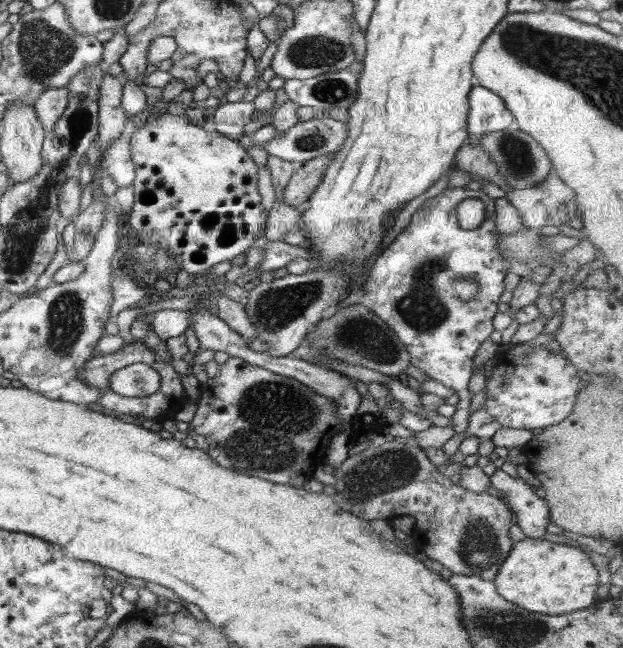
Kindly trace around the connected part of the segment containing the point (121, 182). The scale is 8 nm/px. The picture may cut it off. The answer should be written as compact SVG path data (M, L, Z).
M123 135L112 139L102 153L101 166L120 188L130 186L136 176L130 139Z

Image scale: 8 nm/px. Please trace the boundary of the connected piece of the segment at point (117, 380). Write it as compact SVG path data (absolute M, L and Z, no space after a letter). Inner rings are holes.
M134 363L113 373L109 382L110 389L122 397L149 399L159 392L161 376L155 368L147 364Z

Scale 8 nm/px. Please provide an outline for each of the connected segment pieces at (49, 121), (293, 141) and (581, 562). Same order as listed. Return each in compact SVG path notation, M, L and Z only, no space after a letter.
M66 87L43 90L33 102L37 117L44 125L47 133L53 132L55 124L65 113L68 104L68 89Z
M320 115L308 121L298 121L294 126L283 132L282 136L274 137L268 142L256 143L250 135L244 134L239 143L246 150L259 144L268 154L277 156L282 160L290 161L291 163L296 161L305 163L317 156L338 152L347 138L348 131L345 122Z
M544 539L516 542L501 564L493 583L500 596L533 613L558 616L598 603L598 570L582 549L554 544Z

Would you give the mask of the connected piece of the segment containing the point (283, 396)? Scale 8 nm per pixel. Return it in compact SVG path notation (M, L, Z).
M230 357L220 365L220 373L202 383L200 398L197 401L198 411L188 423L188 431L207 438L208 454L217 465L242 474L264 478L270 482L302 487L309 477L309 472L317 464L325 462L324 456L330 438L342 434L336 401L320 396L312 389L306 388L298 380L270 372L259 366L252 366L241 358Z

